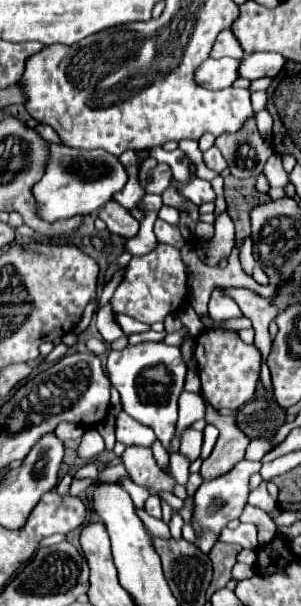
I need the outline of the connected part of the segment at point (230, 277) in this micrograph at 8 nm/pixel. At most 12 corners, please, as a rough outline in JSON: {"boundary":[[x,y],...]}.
{"boundary":[[234,246],[228,266],[198,264],[182,248],[190,266],[190,304],[210,324],[206,306],[214,288],[262,290],[240,266]]}

